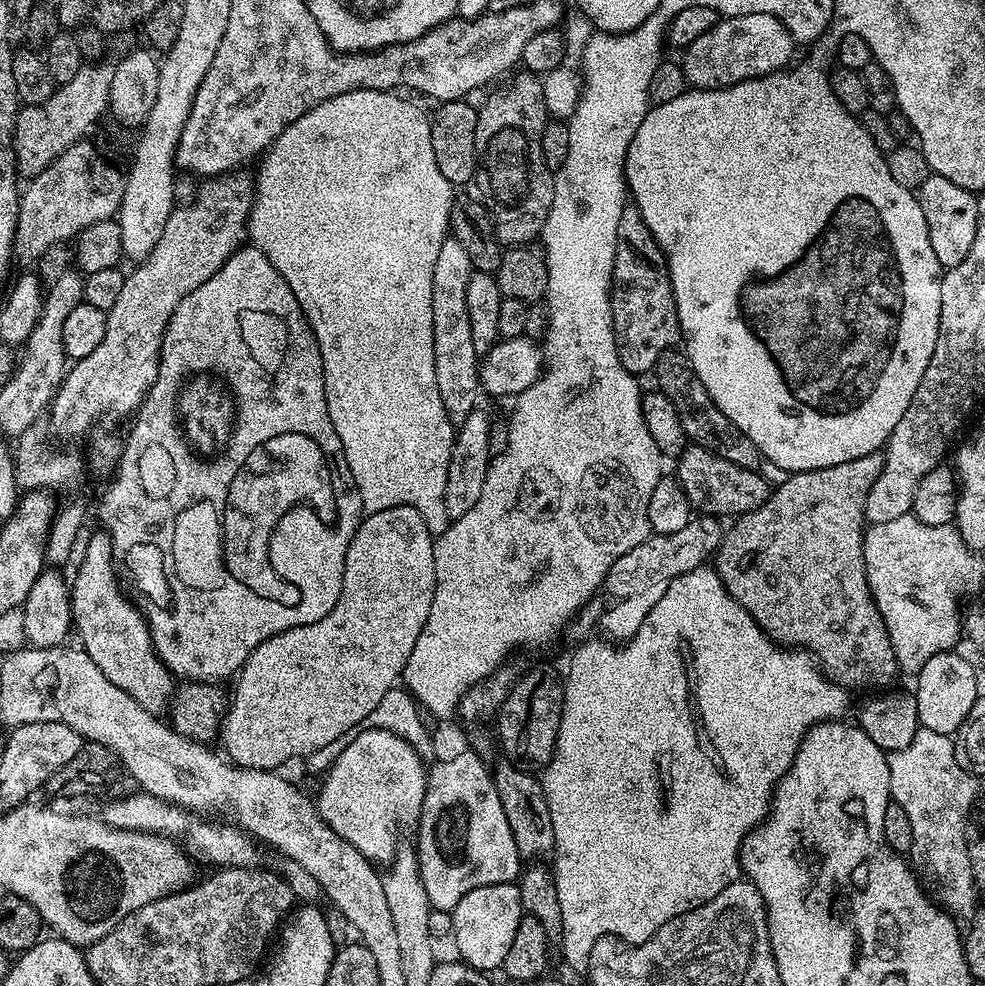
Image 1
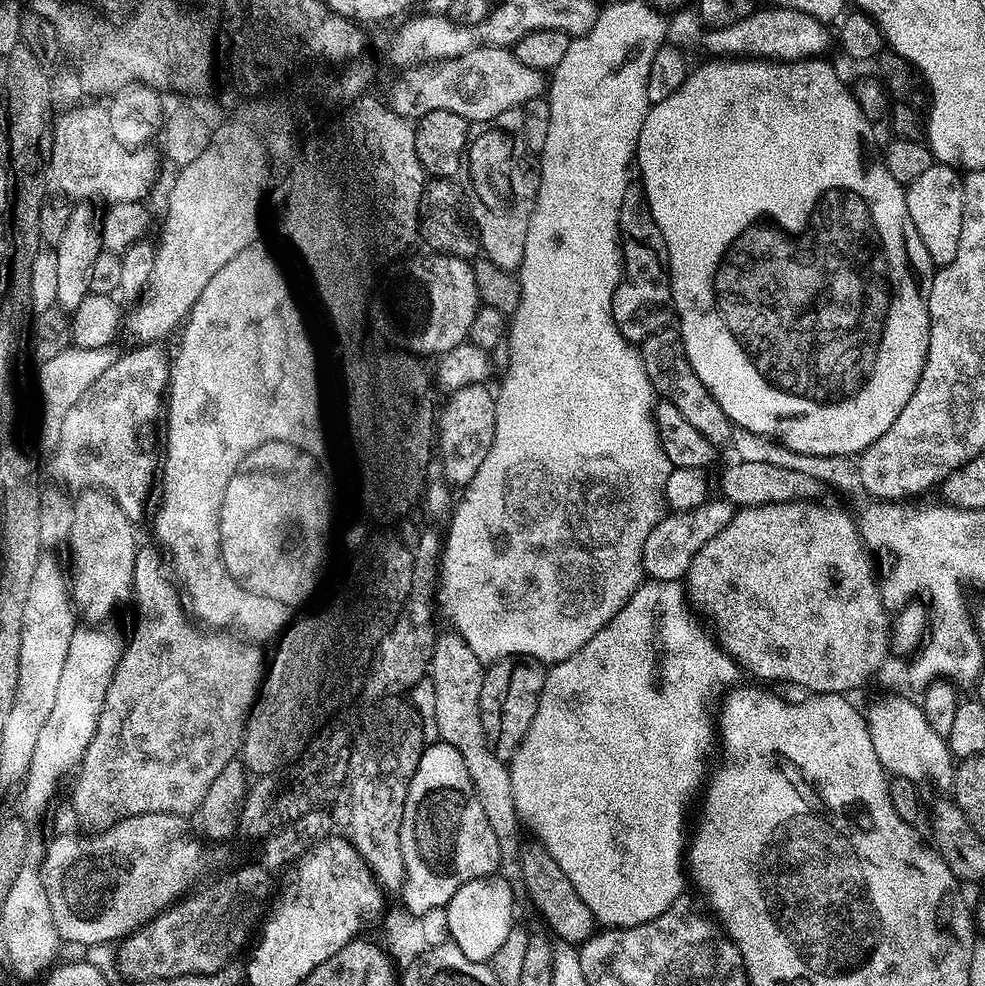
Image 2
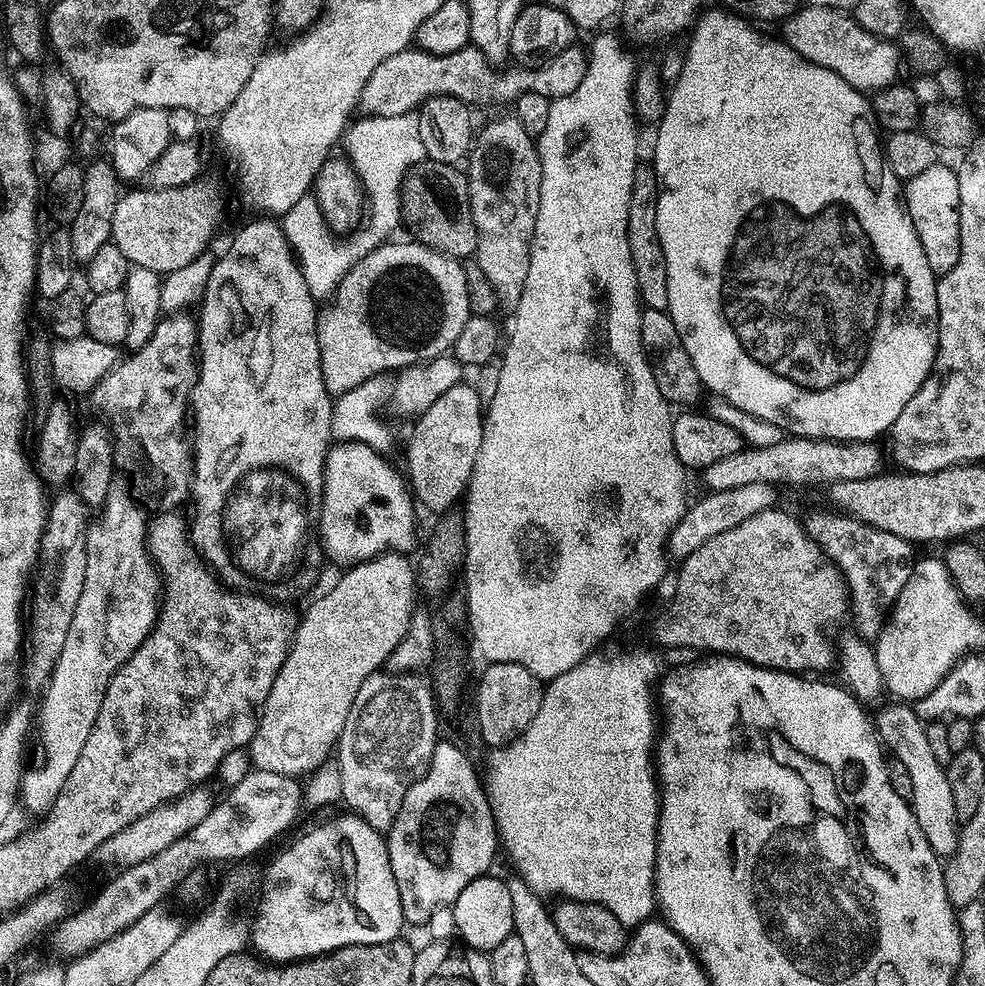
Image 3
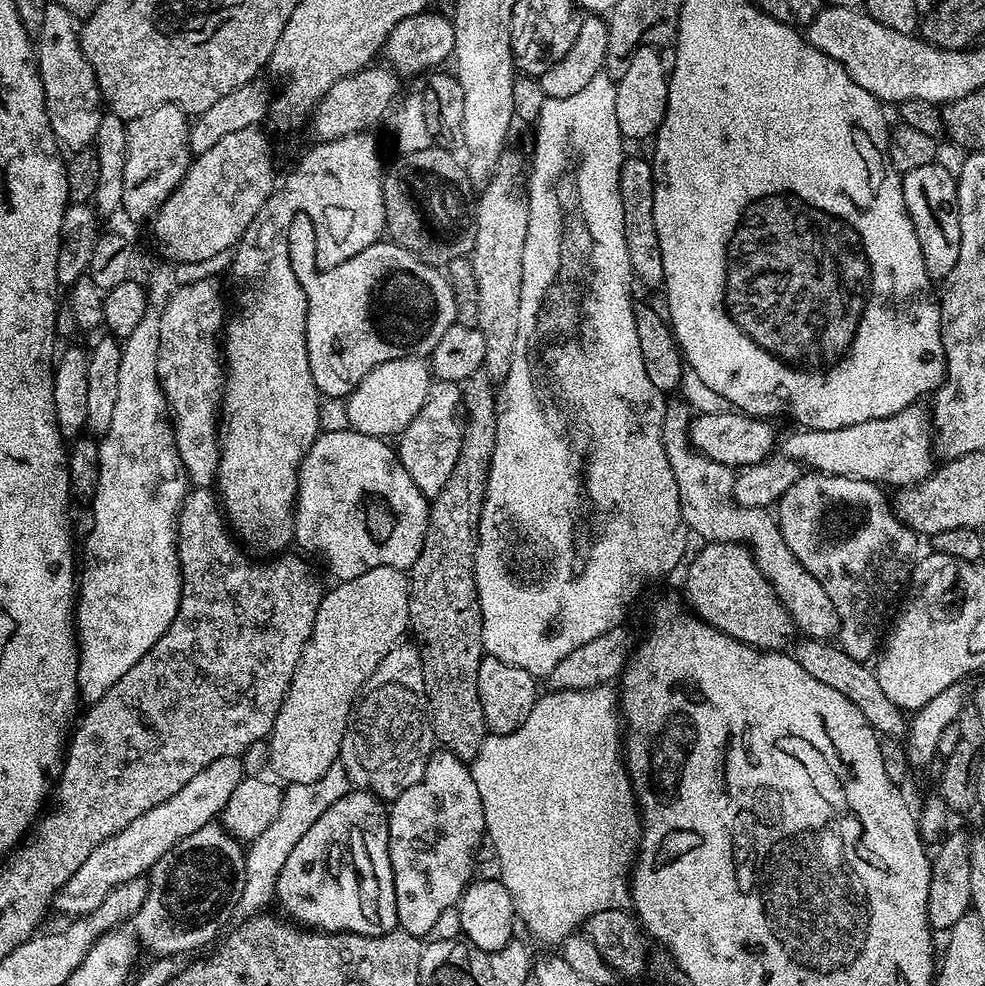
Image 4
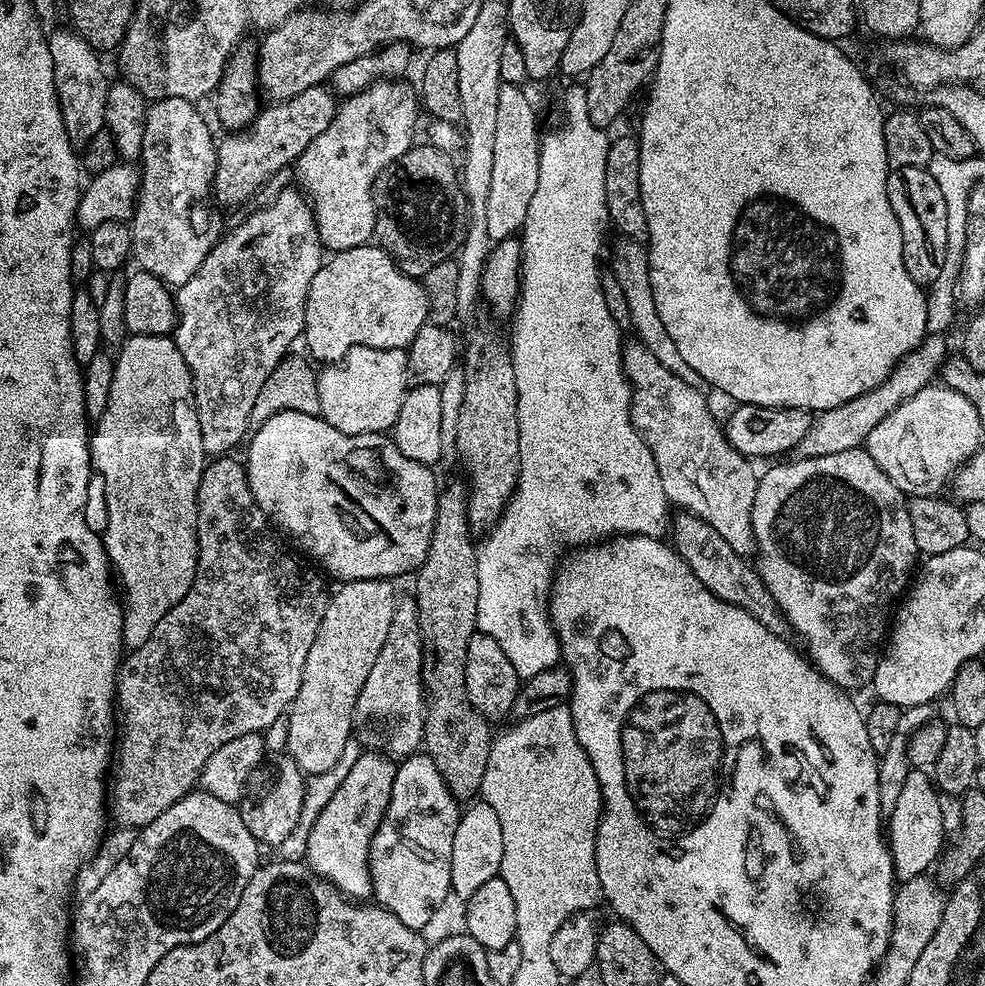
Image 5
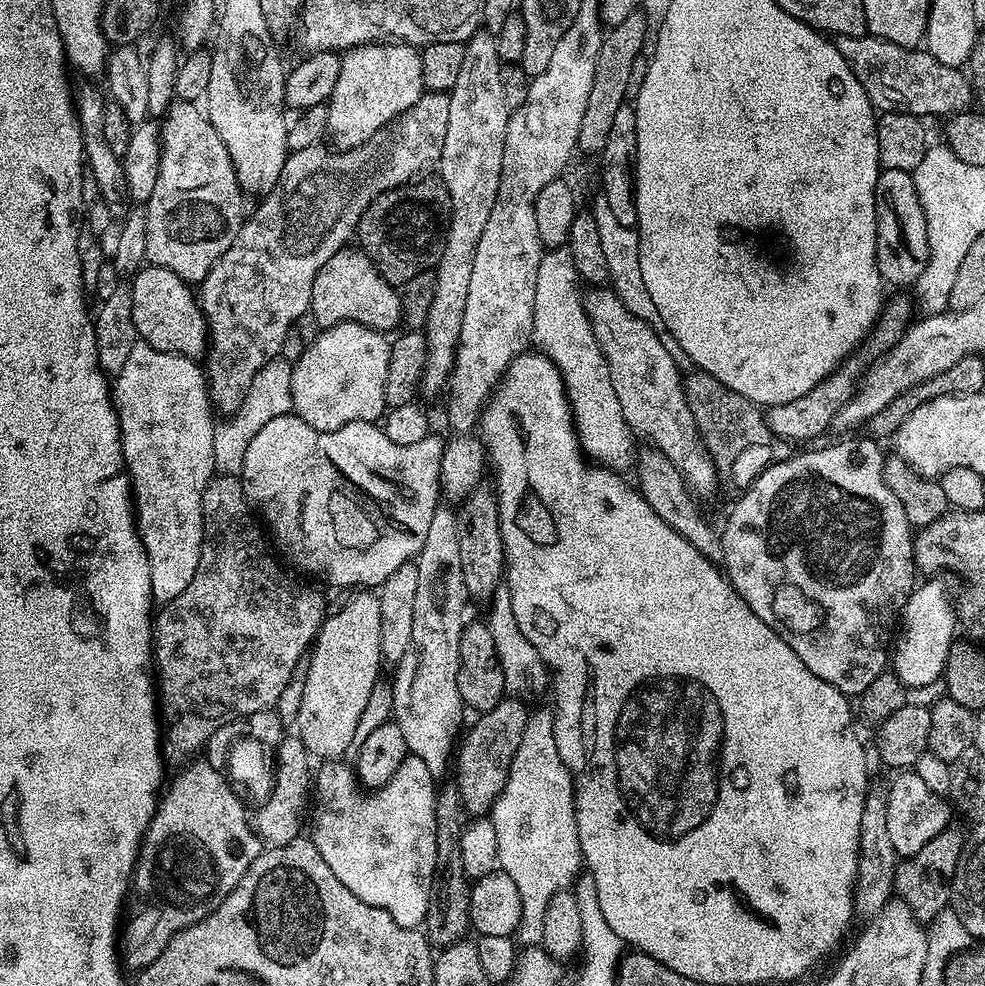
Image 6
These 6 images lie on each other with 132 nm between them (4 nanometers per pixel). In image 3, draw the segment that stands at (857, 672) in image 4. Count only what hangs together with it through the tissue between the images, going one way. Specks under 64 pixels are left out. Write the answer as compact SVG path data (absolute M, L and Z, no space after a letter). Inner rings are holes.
M894 702L890 708L884 709L874 718L874 727L879 735L881 745L910 773L914 785L914 794L910 801L914 818L918 818L918 826L922 826L922 834L926 834L926 842L934 849L937 856L949 858L955 855L960 846L960 829L962 821L954 806L954 790L950 790L948 769L935 756L934 746L927 737L925 721L915 712L908 702Z

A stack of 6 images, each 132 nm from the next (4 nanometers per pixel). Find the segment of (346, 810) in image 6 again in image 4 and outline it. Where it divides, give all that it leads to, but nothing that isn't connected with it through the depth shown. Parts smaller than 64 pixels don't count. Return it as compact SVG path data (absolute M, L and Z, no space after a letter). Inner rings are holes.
M433 751L426 762L424 777L410 790L391 801L388 812L388 853L394 874L394 894L396 895L396 922L399 931L412 936L427 937L446 907L459 905L460 895L464 893L473 879L472 867L476 864L476 851L480 839L485 839L484 811L478 786L474 786L471 767L459 760L453 752Z

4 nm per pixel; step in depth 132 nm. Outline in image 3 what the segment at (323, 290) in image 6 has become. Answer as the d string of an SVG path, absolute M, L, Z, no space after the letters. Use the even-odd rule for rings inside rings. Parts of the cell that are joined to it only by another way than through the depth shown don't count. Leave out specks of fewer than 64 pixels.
M411 242L412 244L394 243L381 244L380 247L366 254L340 282L334 299L330 304L332 309L328 313L323 313L322 323L319 325L320 361L322 362L324 381L333 397L341 396L346 390L354 390L354 386L362 386L362 382L366 382L375 376L392 374L395 368L403 370L412 367L413 364L433 360L435 356L451 353L453 351L452 347L461 339L463 328L466 326L468 318L473 315L472 303L468 301L468 272L466 268L460 265L463 263L457 257L435 252L433 248L427 248L425 244L419 242Z

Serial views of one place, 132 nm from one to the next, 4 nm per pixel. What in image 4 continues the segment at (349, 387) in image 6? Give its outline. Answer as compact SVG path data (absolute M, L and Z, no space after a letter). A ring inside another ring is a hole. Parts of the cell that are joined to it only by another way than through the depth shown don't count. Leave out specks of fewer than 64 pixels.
M409 354L382 362L374 366L374 370L370 370L370 374L366 374L366 378L362 378L362 382L358 382L356 389L346 398L349 425L367 436L395 437L403 432L406 425L414 422L414 414L422 410L433 383L429 361L419 355Z

